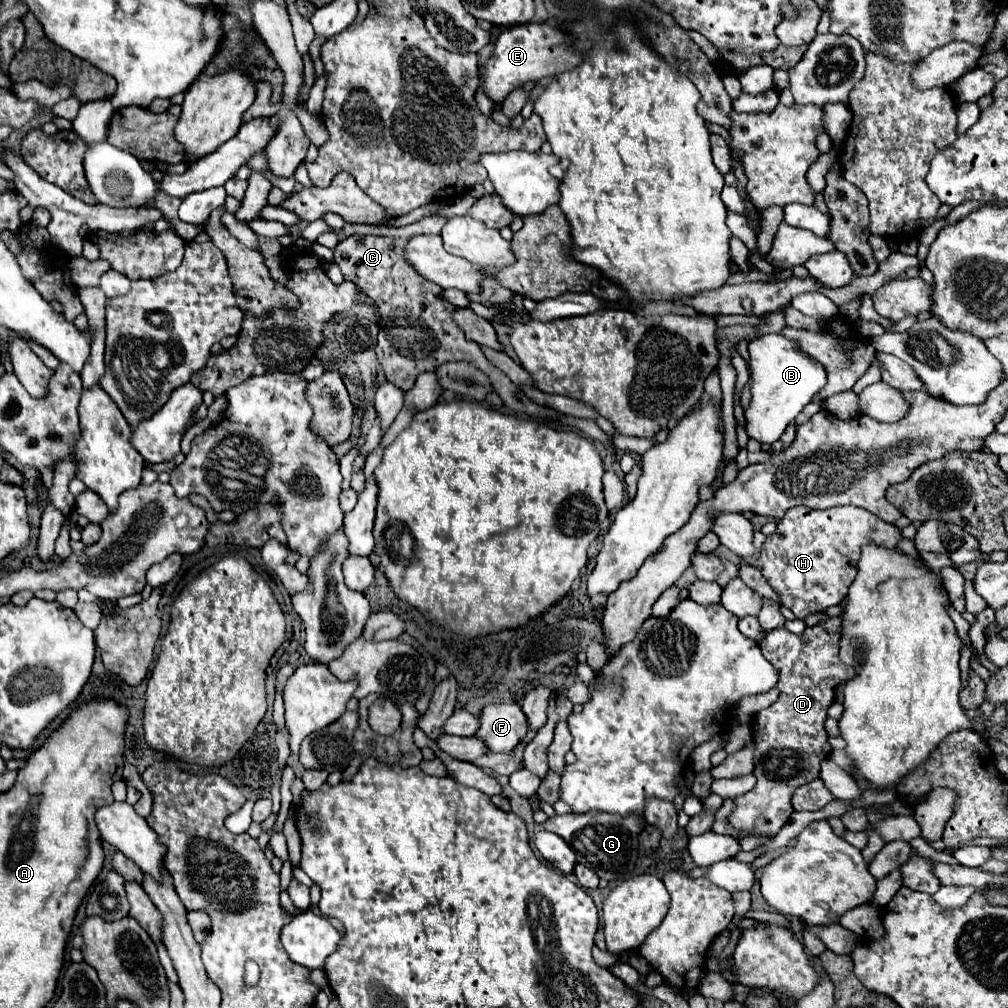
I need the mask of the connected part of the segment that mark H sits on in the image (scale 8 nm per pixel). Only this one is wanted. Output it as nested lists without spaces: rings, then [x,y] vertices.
[[[845,505],[827,511],[793,507],[777,523],[777,531],[765,539],[761,571],[779,595],[781,605],[791,609],[797,619],[805,619],[807,615],[825,611],[847,599],[847,589],[859,571],[857,561],[861,547],[877,545],[895,549],[901,539],[899,527],[885,523],[861,507]]]

